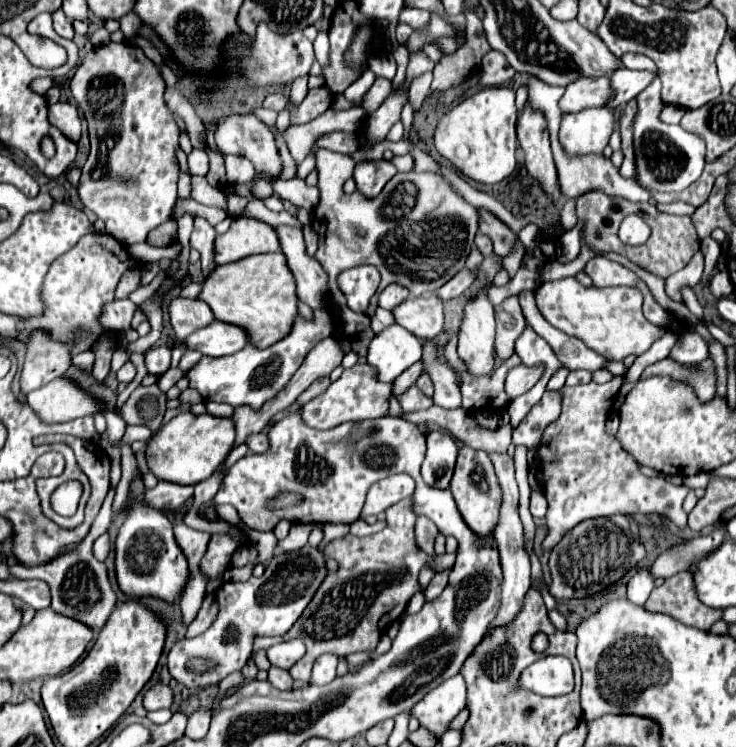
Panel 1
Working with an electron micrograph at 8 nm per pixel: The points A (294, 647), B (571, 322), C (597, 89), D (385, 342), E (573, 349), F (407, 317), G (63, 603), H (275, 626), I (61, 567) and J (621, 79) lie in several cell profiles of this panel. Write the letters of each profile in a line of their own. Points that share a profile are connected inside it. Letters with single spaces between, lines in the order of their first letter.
A
B
C
D
E
F
G I
H
J

